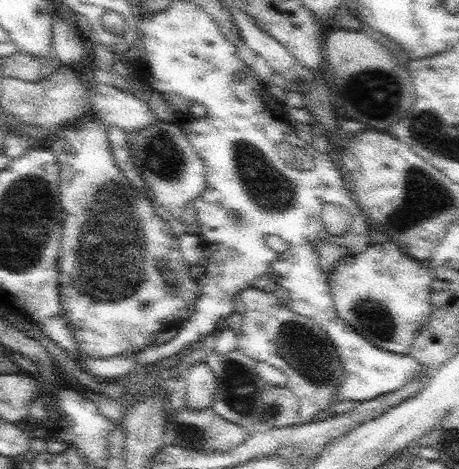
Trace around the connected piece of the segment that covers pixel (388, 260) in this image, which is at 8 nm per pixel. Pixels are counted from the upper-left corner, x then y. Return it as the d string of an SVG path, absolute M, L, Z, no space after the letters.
M386 241L384 244L372 242L363 253L340 258L330 272L330 291L340 318L352 325L356 332L370 342L394 354L408 353L420 328L432 316L430 300L433 282L434 273L430 270L429 263L426 260L414 260L394 241Z

